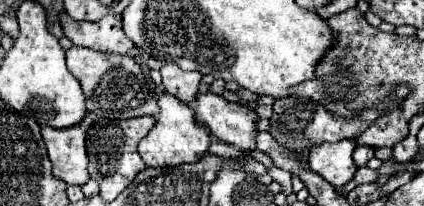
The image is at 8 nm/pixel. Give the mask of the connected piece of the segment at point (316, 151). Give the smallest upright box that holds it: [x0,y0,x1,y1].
[310,140,358,188]

